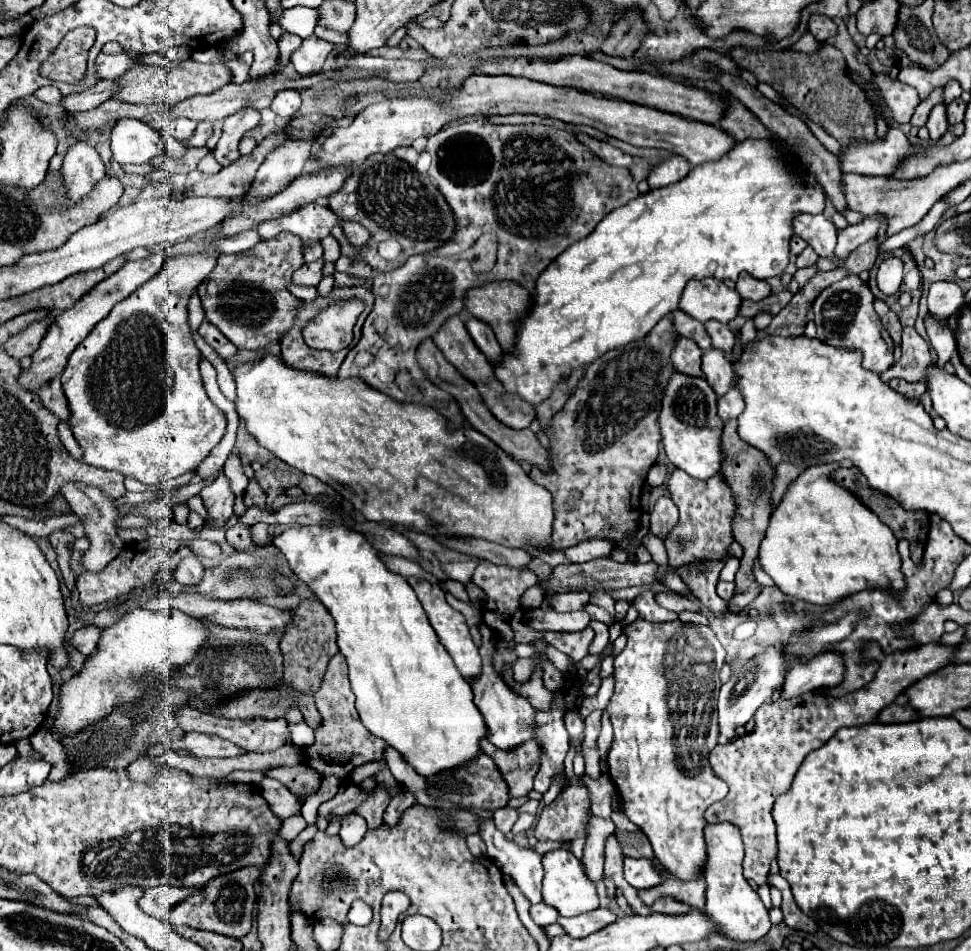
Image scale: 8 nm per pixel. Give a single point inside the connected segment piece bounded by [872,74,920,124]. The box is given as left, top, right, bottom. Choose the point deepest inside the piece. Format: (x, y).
(901, 100)

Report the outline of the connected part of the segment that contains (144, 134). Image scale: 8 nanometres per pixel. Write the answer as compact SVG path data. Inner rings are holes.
M134 118L118 120L112 126L110 146L120 164L148 164L154 156L166 152L160 132Z

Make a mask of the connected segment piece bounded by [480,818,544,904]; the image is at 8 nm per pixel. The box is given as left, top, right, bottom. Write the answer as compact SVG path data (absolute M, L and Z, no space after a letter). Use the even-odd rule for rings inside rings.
M480 820L480 836L488 846L488 856L508 876L514 878L530 904L542 902L542 856L532 848L508 842L492 820Z

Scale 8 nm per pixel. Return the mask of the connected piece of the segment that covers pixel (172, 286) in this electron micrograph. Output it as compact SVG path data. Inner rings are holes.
M210 242L202 252L192 252L192 254L168 252L164 268L152 280L140 286L134 294L130 294L126 300L118 302L110 312L110 316L98 322L96 328L86 336L86 340L72 352L60 380L70 408L68 424L74 434L74 440L80 444L84 452L80 462L120 472L144 484L160 484L164 480L196 470L200 462L208 456L208 452L222 440L226 432L226 416L208 398L204 390L202 376L198 370L200 350L194 344L186 308L192 292L204 282L204 278L216 266L218 256L220 256L218 248ZM176 380L184 382L188 380L190 384L178 386ZM174 390L184 390L182 394L184 398L178 398L180 394L176 394Z

